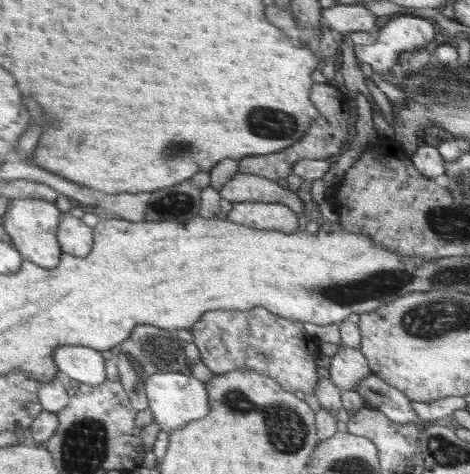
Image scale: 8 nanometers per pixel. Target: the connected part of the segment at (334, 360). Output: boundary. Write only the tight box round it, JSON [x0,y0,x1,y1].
[328,343,371,391]

